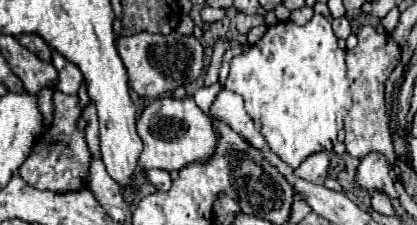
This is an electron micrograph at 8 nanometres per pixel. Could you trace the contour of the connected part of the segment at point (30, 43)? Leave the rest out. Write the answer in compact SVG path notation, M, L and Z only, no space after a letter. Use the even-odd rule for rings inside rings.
M24 33L24 35L18 37L18 41L26 49L30 49L32 53L36 53L42 61L50 61L52 59L52 51L50 51L50 47L46 45L46 41L40 35L36 35L36 33Z

